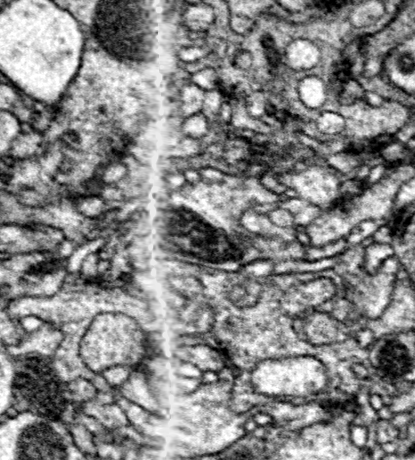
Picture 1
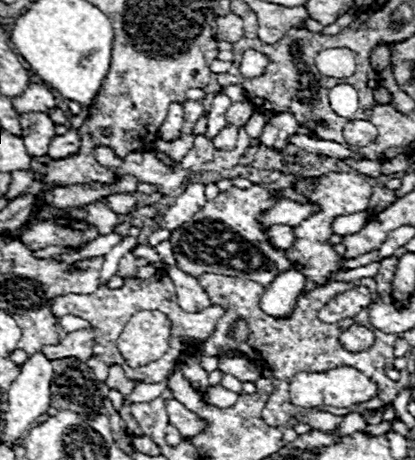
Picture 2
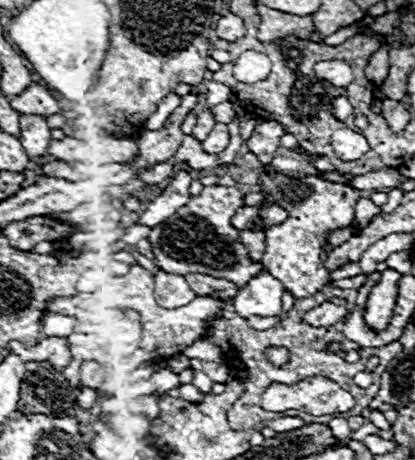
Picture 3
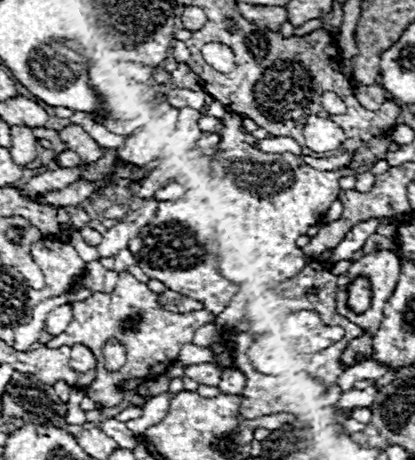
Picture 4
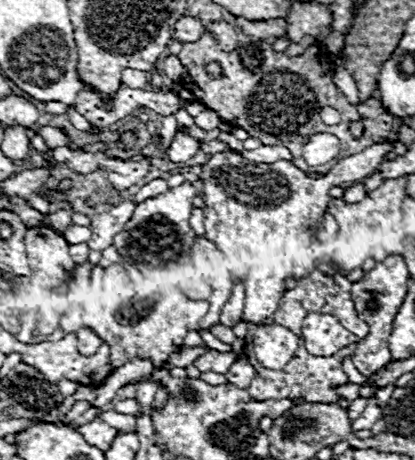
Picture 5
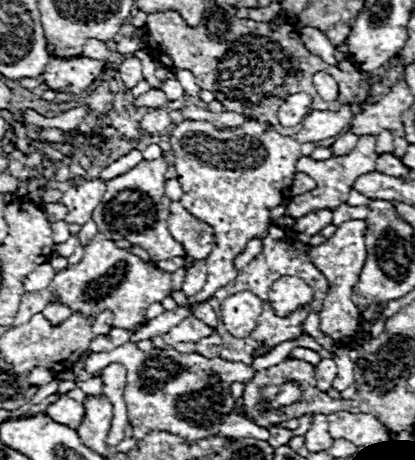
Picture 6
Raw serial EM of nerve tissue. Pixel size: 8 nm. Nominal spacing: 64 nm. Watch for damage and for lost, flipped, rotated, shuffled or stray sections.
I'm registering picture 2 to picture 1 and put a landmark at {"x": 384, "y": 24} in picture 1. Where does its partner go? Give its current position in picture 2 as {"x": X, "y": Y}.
{"x": 413, "y": 31}

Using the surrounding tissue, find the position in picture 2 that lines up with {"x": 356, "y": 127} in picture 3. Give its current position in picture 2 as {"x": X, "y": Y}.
{"x": 364, "y": 117}

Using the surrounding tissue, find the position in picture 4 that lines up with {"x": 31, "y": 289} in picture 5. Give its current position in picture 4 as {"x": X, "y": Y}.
{"x": 43, "y": 291}

